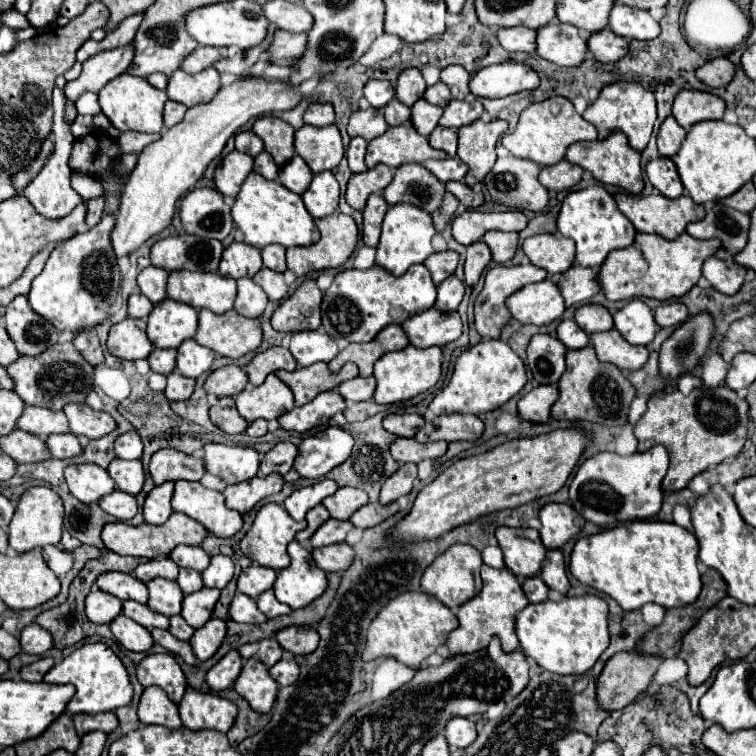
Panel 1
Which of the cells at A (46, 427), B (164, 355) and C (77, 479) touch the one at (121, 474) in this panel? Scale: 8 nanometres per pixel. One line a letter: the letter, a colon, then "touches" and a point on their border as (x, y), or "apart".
A: apart
B: apart
C: touches (111, 478)

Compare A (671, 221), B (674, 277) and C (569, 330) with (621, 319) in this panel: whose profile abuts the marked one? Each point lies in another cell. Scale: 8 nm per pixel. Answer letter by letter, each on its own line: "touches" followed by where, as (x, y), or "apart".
A: apart
B: touches (636, 298)
C: apart

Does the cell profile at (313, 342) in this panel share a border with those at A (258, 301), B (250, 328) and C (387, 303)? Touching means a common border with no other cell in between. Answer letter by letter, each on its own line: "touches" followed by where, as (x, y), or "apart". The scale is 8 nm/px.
A: apart
B: apart
C: touches (329, 335)

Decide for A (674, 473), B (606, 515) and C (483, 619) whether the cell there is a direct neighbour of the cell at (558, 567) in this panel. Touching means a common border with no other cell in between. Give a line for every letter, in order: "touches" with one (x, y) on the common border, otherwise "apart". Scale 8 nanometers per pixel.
A: apart
B: apart
C: apart

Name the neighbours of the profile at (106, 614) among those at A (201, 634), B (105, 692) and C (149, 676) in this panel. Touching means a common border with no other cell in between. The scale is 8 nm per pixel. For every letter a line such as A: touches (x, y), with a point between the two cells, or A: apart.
A: apart
B: apart
C: apart

